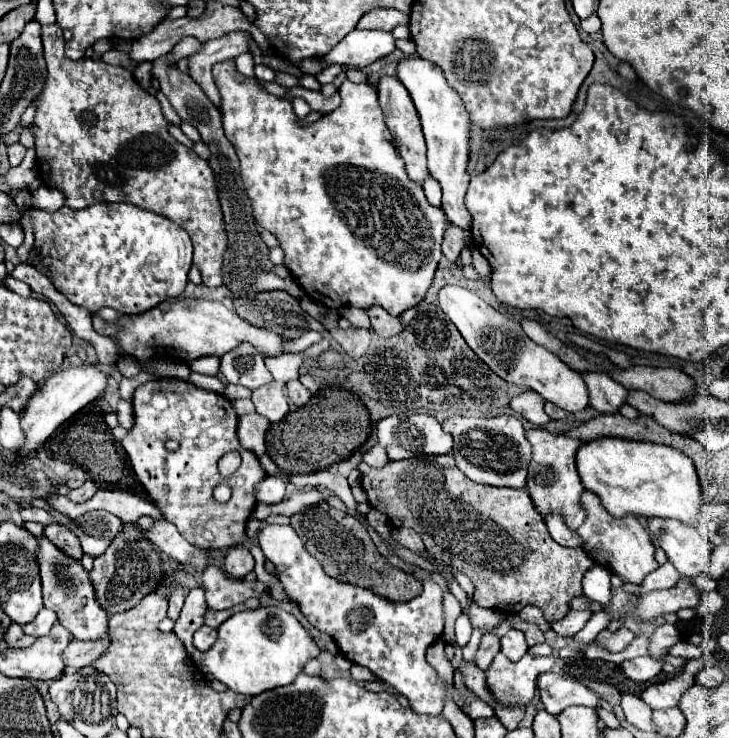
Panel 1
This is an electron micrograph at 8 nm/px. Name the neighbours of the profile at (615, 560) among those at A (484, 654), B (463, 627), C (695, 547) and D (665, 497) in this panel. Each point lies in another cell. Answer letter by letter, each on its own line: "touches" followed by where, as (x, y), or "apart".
A: apart
B: apart
C: touches (651, 536)
D: touches (605, 507)

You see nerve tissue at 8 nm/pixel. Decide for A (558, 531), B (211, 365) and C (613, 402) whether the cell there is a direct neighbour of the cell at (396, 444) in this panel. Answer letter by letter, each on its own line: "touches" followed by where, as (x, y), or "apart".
A: apart
B: apart
C: apart

